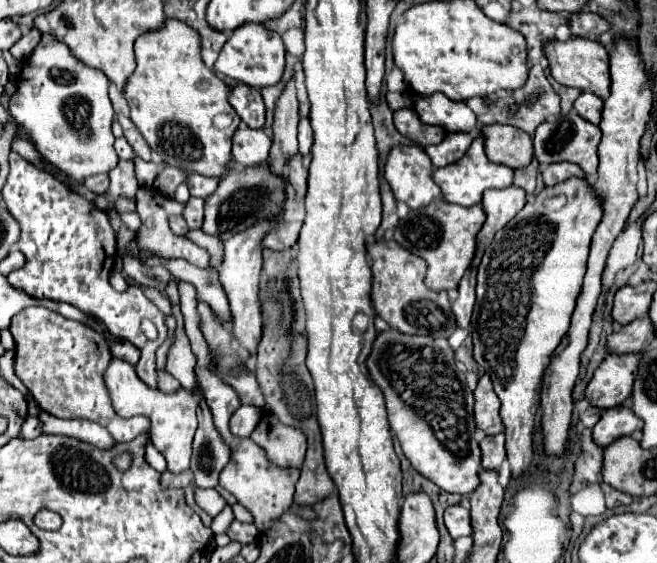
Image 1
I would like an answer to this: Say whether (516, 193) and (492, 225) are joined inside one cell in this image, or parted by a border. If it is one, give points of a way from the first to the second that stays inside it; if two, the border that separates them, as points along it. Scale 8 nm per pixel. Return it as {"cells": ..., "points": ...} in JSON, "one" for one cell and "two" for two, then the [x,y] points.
{"cells":"one","points":[[505,208],[496,225]]}

